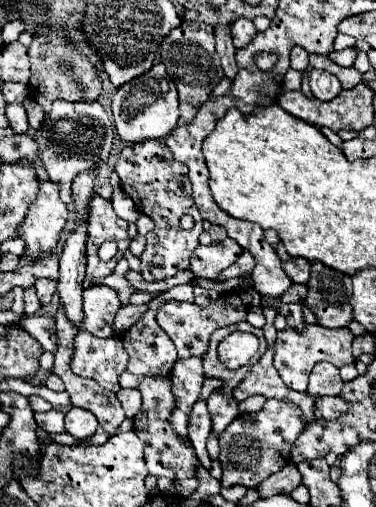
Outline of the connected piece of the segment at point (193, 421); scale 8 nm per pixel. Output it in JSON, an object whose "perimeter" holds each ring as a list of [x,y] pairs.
{"perimeter":[[[198,400],[192,406],[192,412],[188,416],[188,438],[196,450],[200,466],[204,466],[206,470],[210,470],[210,456],[206,450],[206,438],[210,432],[212,432],[212,422],[210,422],[210,414],[206,410],[206,402]]]}

